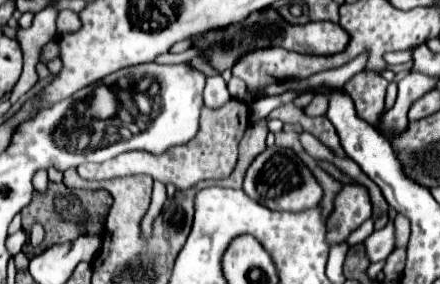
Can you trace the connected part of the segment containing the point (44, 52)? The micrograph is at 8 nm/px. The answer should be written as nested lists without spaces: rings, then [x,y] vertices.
[[[53,39],[53,41],[49,41],[49,43],[41,49],[39,63],[49,63],[49,61],[53,61],[53,59],[57,59],[57,57],[59,57],[59,41]]]

